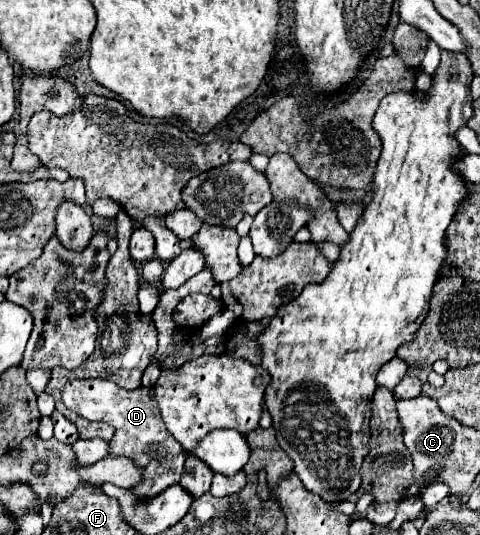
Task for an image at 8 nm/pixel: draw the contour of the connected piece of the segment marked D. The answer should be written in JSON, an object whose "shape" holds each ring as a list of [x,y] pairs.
{"shape":[[[100,377],[76,379],[64,385],[62,401],[66,409],[76,411],[80,417],[88,421],[106,421],[116,427],[116,433],[110,441],[110,447],[112,447],[110,455],[130,457],[138,467],[144,469],[144,481],[136,485],[138,495],[154,497],[166,487],[180,481],[186,451],[164,427],[152,387],[138,387],[134,391],[126,391],[126,389],[120,389],[116,383],[108,379],[100,379]]]}

